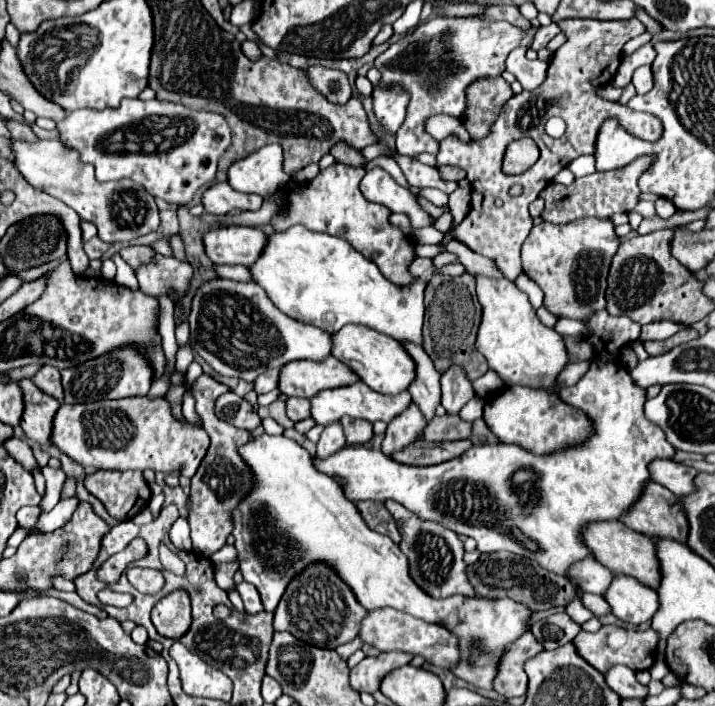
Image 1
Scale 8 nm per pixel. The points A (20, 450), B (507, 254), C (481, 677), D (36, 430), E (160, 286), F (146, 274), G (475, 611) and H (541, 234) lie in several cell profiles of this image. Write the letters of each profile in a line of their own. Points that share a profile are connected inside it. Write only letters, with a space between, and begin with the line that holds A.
A
B
C G
D
E F
H

